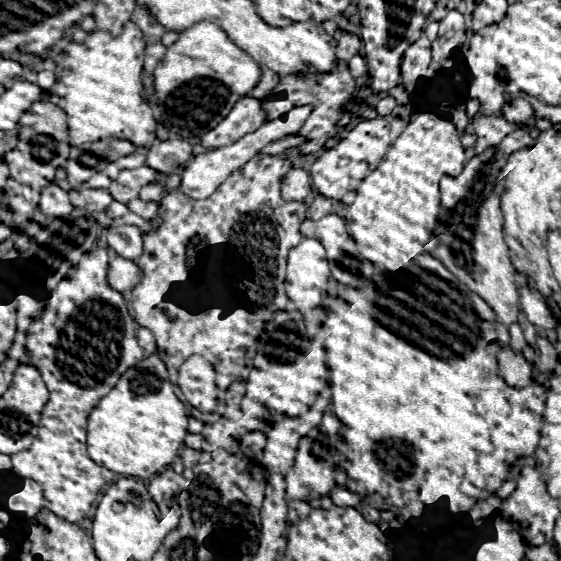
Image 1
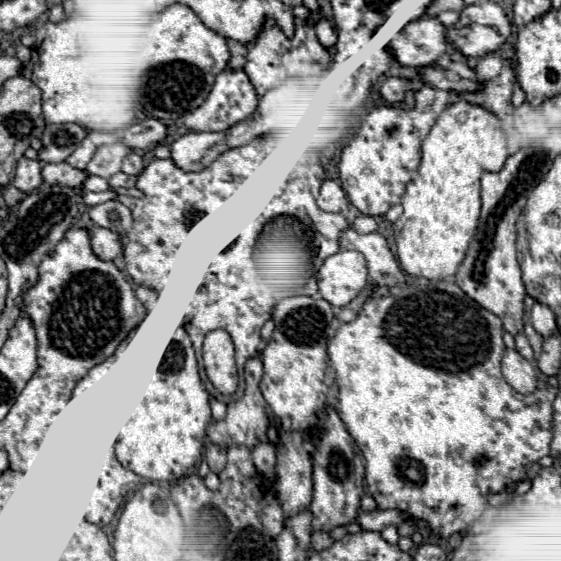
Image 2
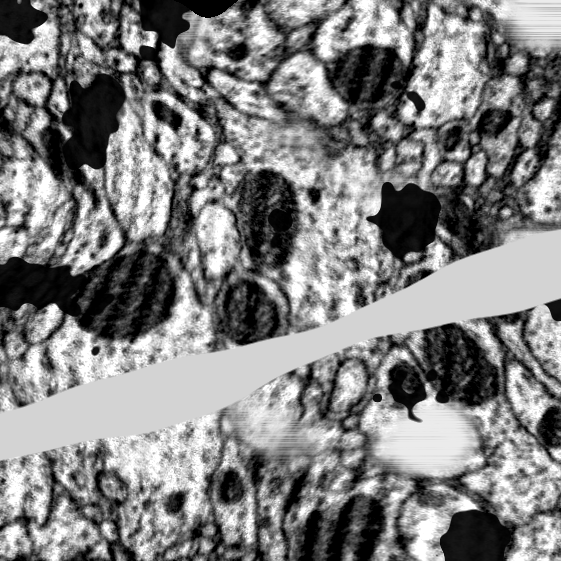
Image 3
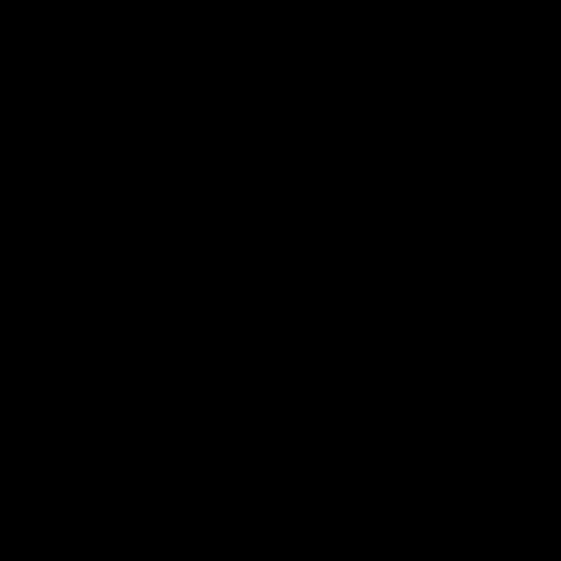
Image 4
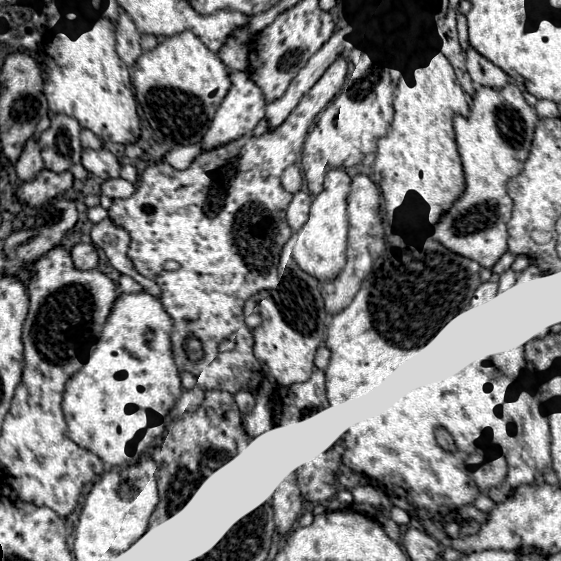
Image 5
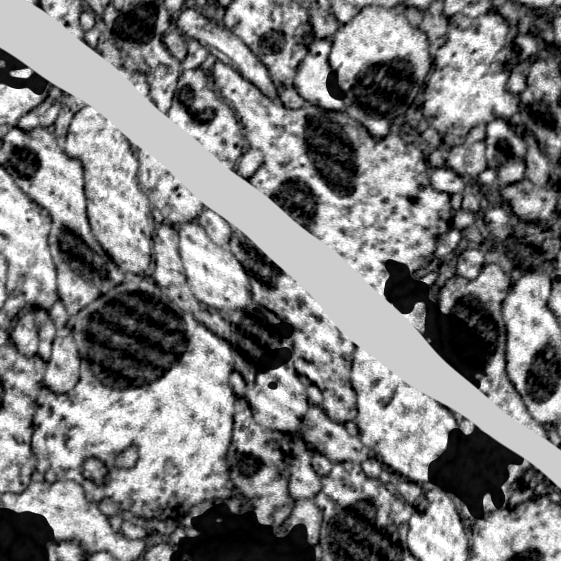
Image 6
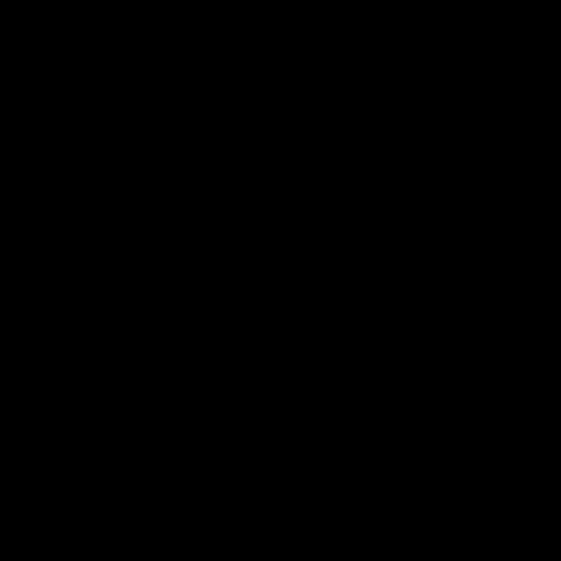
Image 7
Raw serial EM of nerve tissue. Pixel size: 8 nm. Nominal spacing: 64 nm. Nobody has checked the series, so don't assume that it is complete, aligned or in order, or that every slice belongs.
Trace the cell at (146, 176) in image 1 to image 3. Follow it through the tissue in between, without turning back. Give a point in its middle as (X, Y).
(408, 159)

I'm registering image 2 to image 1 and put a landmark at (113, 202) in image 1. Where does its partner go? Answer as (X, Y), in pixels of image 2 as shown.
(95, 177)

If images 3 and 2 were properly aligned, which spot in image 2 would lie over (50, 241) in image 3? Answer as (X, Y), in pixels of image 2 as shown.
(535, 266)

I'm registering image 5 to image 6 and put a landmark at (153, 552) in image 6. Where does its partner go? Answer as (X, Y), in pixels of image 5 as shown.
(425, 537)

